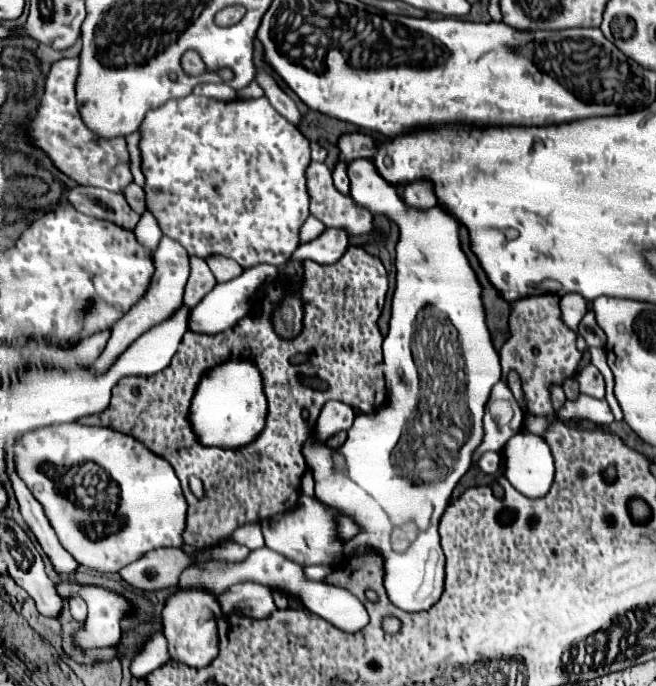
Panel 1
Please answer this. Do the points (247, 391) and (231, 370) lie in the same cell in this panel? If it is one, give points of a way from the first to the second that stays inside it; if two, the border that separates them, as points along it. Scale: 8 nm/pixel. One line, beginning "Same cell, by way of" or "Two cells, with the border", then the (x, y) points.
Same cell, by way of (237, 381)

